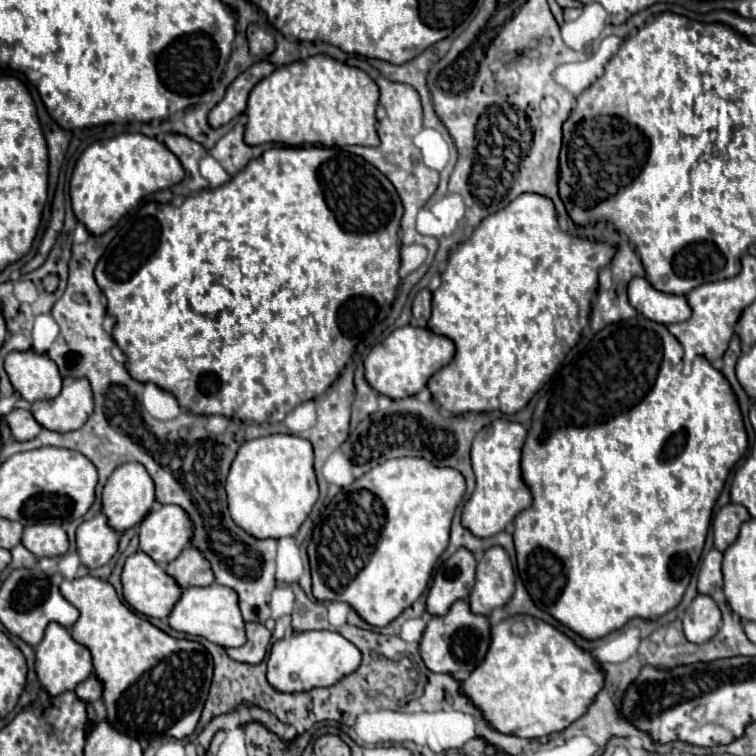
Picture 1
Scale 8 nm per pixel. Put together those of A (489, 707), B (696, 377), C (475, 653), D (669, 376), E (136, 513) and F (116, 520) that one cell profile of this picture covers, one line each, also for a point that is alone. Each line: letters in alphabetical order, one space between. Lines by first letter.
A
B D
C
E F

